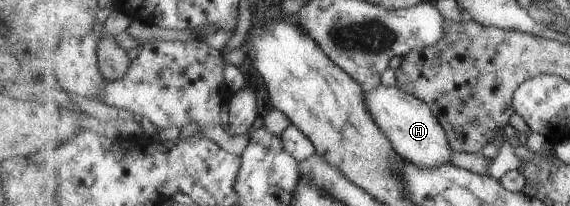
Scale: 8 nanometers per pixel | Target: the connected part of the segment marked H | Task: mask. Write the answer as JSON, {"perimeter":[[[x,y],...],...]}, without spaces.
{"perimeter":[[[378,85],[372,91],[364,90],[364,97],[367,98],[368,109],[371,110],[376,125],[388,135],[388,139],[404,160],[428,169],[452,164],[454,149],[448,141],[448,133],[431,106],[422,101],[422,98],[406,93],[398,86],[386,87],[386,85]]]}

